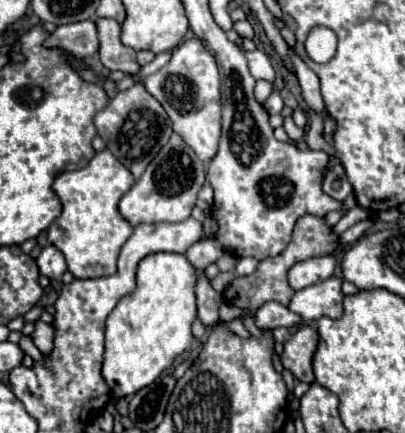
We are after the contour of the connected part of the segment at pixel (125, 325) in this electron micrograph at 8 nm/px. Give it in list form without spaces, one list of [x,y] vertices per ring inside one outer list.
[[[153,253],[139,263],[135,291],[119,301],[119,305],[111,311],[105,323],[105,353],[103,353],[101,375],[109,385],[109,389],[113,391],[115,403],[127,395],[137,393],[139,389],[147,387],[157,377],[161,377],[165,371],[169,371],[173,359],[191,345],[193,339],[191,323],[197,317],[195,279],[197,279],[195,269],[189,265],[185,255],[179,253]]]

